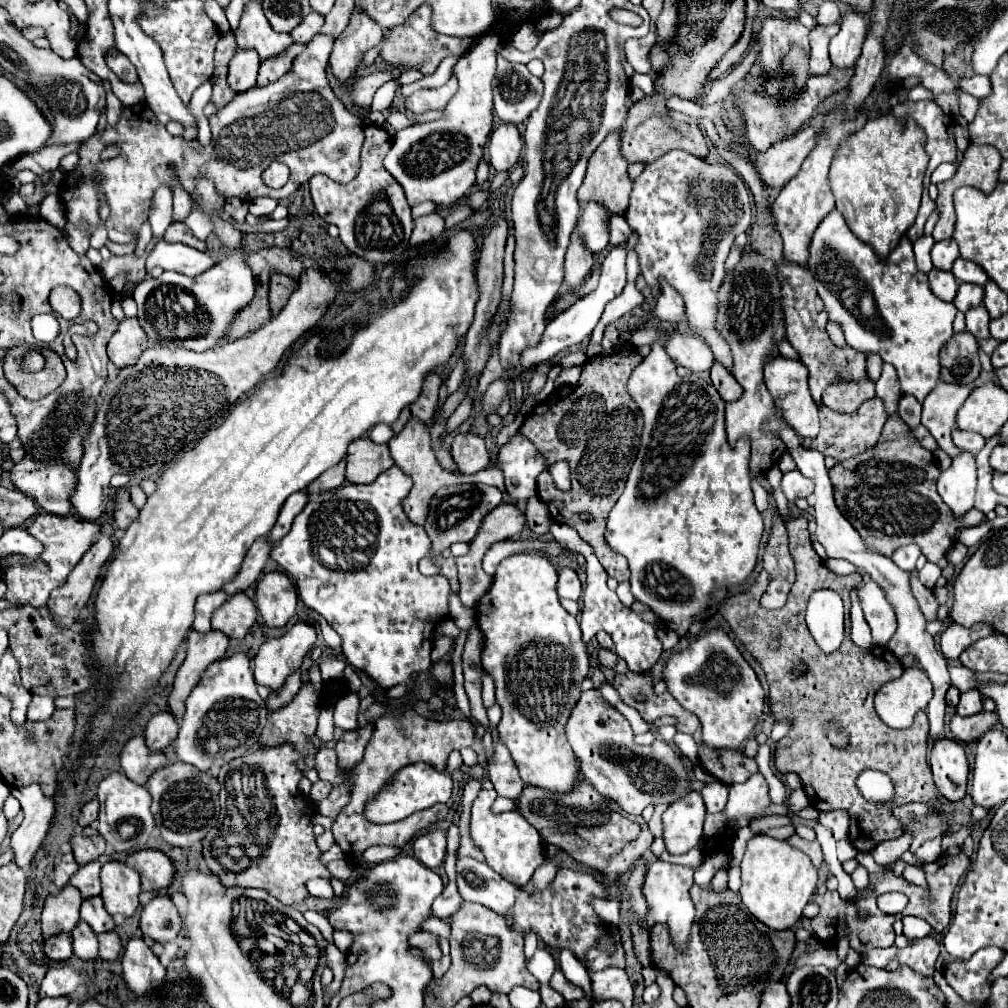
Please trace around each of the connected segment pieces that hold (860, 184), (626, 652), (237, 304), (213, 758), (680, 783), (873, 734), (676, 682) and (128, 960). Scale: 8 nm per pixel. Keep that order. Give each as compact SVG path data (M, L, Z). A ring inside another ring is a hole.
M886 112L878 114L876 118L870 118L862 130L842 140L832 160L830 186L836 198L836 210L844 216L850 230L862 242L870 244L880 258L886 258L898 246L904 232L914 224L922 196L922 180L928 166L924 144L926 144L926 134L922 132L922 128L918 128L918 124L914 124L914 120L900 122L892 112Z
M552 524L552 536L564 544L568 544L570 548L576 548L584 558L586 558L586 590L582 596L582 614L580 614L580 628L584 634L584 640L588 643L590 638L594 638L600 630L608 632L614 640L614 650L616 654L628 664L630 672L646 672L650 670L660 654L662 654L662 644L656 638L656 630L654 626L646 624L640 616L636 616L630 608L624 608L624 604L618 600L616 593L610 590L607 586L608 574L602 568L602 564L598 562L592 546L584 540L580 540L578 532L570 526L564 524Z
M212 216L212 220L214 220L214 234L222 240L222 244L224 244L228 250L232 250L230 258L228 258L226 262L218 262L216 266L212 266L210 270L206 270L204 274L194 276L194 278L184 276L184 274L178 274L178 272L164 272L164 274L158 278L160 284L166 284L166 286L192 286L192 294L196 292L198 286L200 286L200 288L204 286L202 300L198 300L198 302L204 302L204 304L200 304L200 306L206 308L208 318L210 318L210 326L208 326L208 332L204 334L204 340L200 340L200 342L204 342L204 348L200 346L198 350L208 350L208 348L212 348L214 344L218 344L218 342L222 340L222 336L224 336L224 332L228 330L230 322L234 320L236 312L238 312L240 308L244 308L244 306L254 298L254 290L256 290L256 282L254 282L254 276L252 276L252 270L246 266L246 262L244 262L244 252L242 252L242 246L240 246L242 232L236 230L236 228L232 228L232 226L226 224L226 222L218 220L216 216Z
M242 652L212 662L186 698L186 714L176 738L176 754L198 770L218 768L252 752L266 724L266 702L256 692L250 658Z
M596 688L582 692L580 702L574 706L566 724L566 736L580 760L582 774L600 794L620 804L628 814L642 814L648 804L672 804L690 792L690 772L682 764L676 748L664 740L654 740L650 746L638 746L630 722L610 706Z
M792 516L786 520L786 530L788 530L788 548L790 554L796 562L796 582L790 590L788 602L784 608L780 610L764 610L760 606L760 596L764 594L766 586L768 586L768 574L762 572L756 582L752 586L748 586L744 592L732 596L730 600L726 600L724 604L720 604L720 612L724 614L724 618L728 620L730 628L734 630L736 638L746 646L746 650L762 664L768 684L770 684L770 710L774 714L774 720L788 720L790 722L790 730L788 734L776 744L776 752L774 752L774 764L778 768L780 774L788 774L794 772L800 776L802 780L802 788L806 790L810 804L816 810L822 812L830 812L830 810L844 810L850 816L850 832L848 838L852 842L852 846L858 852L870 852L872 848L876 848L880 842L884 840L892 840L904 834L902 824L890 814L890 810L882 810L874 804L868 804L856 790L854 780L858 776L858 772L862 772L864 768L880 768L886 774L890 774L890 778L894 780L894 788L896 788L896 804L910 804L910 802L922 802L926 806L930 806L932 810L940 810L940 800L936 796L936 788L932 782L932 772L928 766L928 718L924 712L916 714L912 728L906 730L892 730L886 724L882 724L882 720L878 718L876 710L874 710L874 694L880 686L884 686L890 680L896 680L898 676L902 676L904 668L898 662L898 658L888 650L888 648L872 648L872 652L866 652L864 648L858 648L852 640L850 640L850 598L848 592L860 582L860 574L848 574L848 576L838 576L834 572L830 572L820 556L814 552L810 538L808 538L808 520L804 516ZM820 588L830 588L834 592L840 594L844 606L846 606L846 632L844 632L844 640L842 646L832 652L832 654L824 654L814 638L810 636L806 622L804 622L804 612L806 612L806 604L808 604L808 596ZM804 664L806 672L794 676L794 670ZM826 720L840 720L840 726L848 730L850 734L850 744L848 748L834 748L828 738L824 736L824 724Z
M720 626L714 630L708 630L706 634L698 636L696 642L692 642L686 650L672 654L666 660L664 666L664 682L668 692L690 712L694 712L702 724L702 742L714 750L718 748L742 748L742 742L748 740L762 716L766 693L760 680L756 678L756 672L750 668L750 664L744 660L740 650L736 648L734 640L728 636L728 632Z
M132 936L126 946L124 946L124 956L122 956L122 966L124 966L124 980L130 986L132 992L136 994L146 994L148 990L156 988L164 980L164 966L152 952L150 944L146 944L144 938Z

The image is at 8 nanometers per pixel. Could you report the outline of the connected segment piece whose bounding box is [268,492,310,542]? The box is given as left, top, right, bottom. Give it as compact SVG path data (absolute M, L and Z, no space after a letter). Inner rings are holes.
M296 492L294 496L290 496L286 500L286 504L282 506L282 512L278 516L278 524L272 528L268 540L270 542L280 542L288 532L290 532L290 526L292 526L292 520L302 512L302 508L306 506L306 502L310 500L308 492Z

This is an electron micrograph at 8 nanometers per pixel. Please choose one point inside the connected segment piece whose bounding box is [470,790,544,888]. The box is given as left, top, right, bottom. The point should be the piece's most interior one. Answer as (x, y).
(513, 848)

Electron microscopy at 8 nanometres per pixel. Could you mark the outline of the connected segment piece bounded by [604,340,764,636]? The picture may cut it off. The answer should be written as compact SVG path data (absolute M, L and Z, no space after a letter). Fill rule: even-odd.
M654 342L650 354L634 368L628 380L628 392L644 416L644 434L626 488L610 510L604 532L608 548L628 560L632 572L630 592L634 598L646 604L656 618L680 636L684 636L694 622L716 612L718 602L712 596L716 590L730 590L750 578L758 562L764 532L764 522L754 506L750 488L750 442L742 438L736 448L730 448L724 430L724 400L712 384L702 378L698 378L698 386L682 384L684 378L676 374L676 366L666 354L664 342Z

